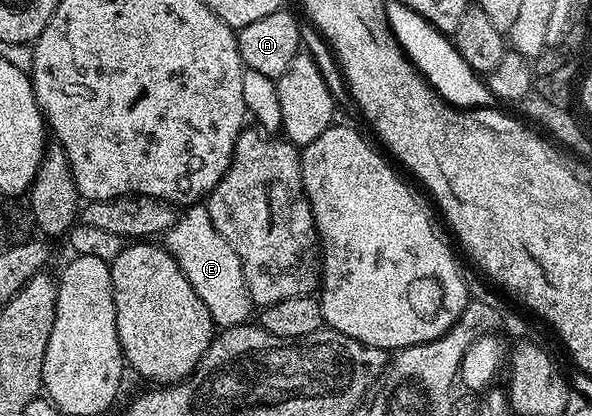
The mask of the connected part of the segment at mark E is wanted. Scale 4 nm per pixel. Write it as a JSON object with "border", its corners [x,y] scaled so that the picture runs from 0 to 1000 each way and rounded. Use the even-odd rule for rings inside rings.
{"border":[[[321,493],[314,507],[299,519],[294,538],[277,567],[277,591],[285,603],[297,637],[318,666],[318,685],[331,695],[331,714],[345,724],[351,752],[358,762],[363,788],[407,786],[416,767],[431,755],[432,731],[422,719],[419,685],[412,675],[412,647],[405,637],[405,618],[378,570],[358,541],[358,522],[346,495]]]}

